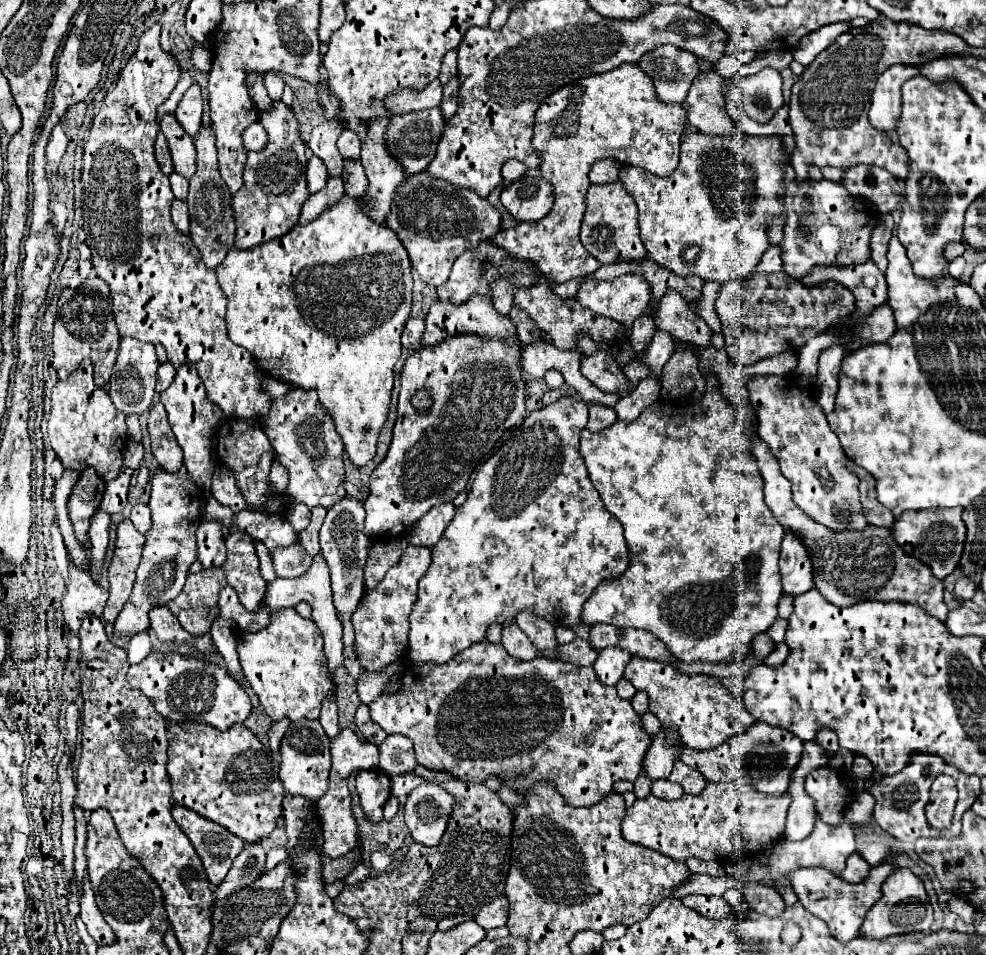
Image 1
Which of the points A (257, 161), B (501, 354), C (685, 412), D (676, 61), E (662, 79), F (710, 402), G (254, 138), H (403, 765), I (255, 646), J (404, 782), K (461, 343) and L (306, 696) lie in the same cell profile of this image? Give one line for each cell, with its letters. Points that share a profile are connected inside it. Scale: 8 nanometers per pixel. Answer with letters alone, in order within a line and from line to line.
A
B K
C F
D E
G
H
I L
J

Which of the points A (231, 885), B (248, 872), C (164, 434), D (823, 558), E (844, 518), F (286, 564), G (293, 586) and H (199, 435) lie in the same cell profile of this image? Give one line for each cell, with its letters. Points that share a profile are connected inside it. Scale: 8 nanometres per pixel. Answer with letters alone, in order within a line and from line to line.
A B
C
D
E
F
G
H

